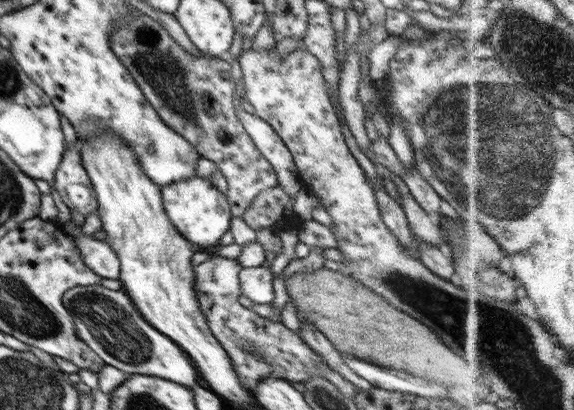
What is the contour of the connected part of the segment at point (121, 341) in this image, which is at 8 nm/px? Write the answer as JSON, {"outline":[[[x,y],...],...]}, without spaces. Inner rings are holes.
{"outline":[[[103,285],[69,289],[62,299],[78,323],[78,336],[109,366],[130,375],[157,376],[192,388],[200,374],[193,368],[189,355],[171,338],[151,326],[123,291],[109,290]]]}

